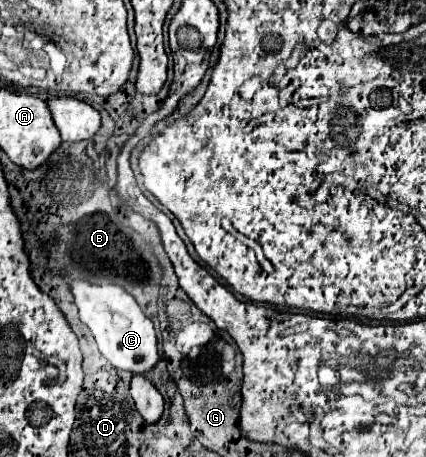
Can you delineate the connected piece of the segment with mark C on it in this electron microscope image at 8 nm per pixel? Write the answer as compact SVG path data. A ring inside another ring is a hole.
M67 273L63 277L69 283L73 301L79 309L79 319L89 327L93 333L97 347L101 355L115 367L123 371L133 371L133 373L145 373L155 363L159 361L157 353L157 337L151 319L141 311L133 295L129 295L123 287L115 283L103 283L103 285L93 285L89 281L81 279L69 279Z

